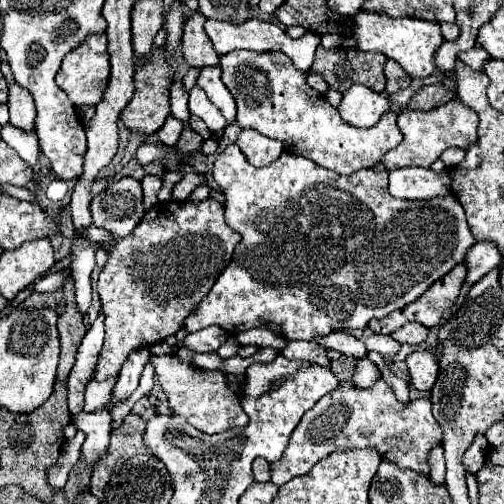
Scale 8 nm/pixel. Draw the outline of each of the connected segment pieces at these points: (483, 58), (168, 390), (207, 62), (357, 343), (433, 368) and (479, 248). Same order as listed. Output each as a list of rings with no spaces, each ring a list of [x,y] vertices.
[[[475,46],[475,48],[471,48],[471,50],[463,52],[463,54],[459,54],[457,58],[459,58],[461,62],[465,62],[467,66],[475,68],[475,70],[483,70],[483,64],[489,60],[489,54],[487,54],[483,48]]]
[[[155,356],[155,370],[157,370],[157,380],[161,382],[161,388],[167,394],[173,412],[187,418],[187,422],[197,430],[207,434],[219,434],[231,428],[247,426],[249,418],[243,412],[235,392],[227,388],[227,382],[223,380],[225,376],[221,372],[217,378],[217,370],[203,372],[197,366],[179,362],[175,356]]]
[[[191,12],[185,18],[185,28],[183,28],[183,56],[189,66],[217,66],[219,64],[219,54],[211,46],[211,40],[205,34],[205,16],[201,12]]]
[[[339,330],[339,332],[331,332],[323,338],[315,338],[315,342],[321,348],[333,348],[345,356],[353,356],[353,358],[365,358],[367,356],[367,348],[363,346],[363,342],[359,338],[355,338],[351,332]]]
[[[417,350],[417,352],[409,354],[407,366],[409,366],[409,378],[411,378],[413,388],[417,388],[417,390],[433,388],[433,384],[437,380],[437,372],[439,372],[439,362],[431,352]]]
[[[477,242],[471,246],[471,252],[465,254],[465,266],[467,266],[467,278],[465,284],[475,284],[481,280],[487,272],[499,268],[503,262],[503,256],[499,254],[497,246],[491,242]]]

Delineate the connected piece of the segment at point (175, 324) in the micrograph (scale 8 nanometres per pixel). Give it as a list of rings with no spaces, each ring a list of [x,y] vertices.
[[[207,198],[201,202],[159,202],[145,212],[143,220],[129,236],[115,238],[113,234],[107,234],[107,230],[91,226],[89,238],[101,240],[101,246],[109,256],[97,282],[101,312],[105,314],[105,344],[99,356],[97,374],[85,390],[85,412],[95,412],[109,402],[119,370],[135,348],[163,342],[167,336],[181,329],[185,318],[193,314],[201,302],[201,284],[215,284],[217,276],[231,262],[233,250],[241,242],[241,236],[227,226],[223,206],[215,198]]]

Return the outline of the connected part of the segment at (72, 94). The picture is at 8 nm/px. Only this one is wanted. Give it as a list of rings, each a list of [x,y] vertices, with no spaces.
[[[97,34],[97,36],[89,36],[79,48],[75,48],[63,58],[63,64],[57,74],[57,86],[67,94],[67,98],[75,106],[83,106],[83,104],[95,106],[101,102],[105,86],[109,82],[109,54],[105,48],[107,48],[105,34]]]

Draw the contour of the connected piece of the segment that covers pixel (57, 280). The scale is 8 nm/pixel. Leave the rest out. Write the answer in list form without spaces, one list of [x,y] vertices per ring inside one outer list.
[[[51,272],[51,274],[47,274],[47,276],[43,276],[41,280],[37,280],[37,282],[35,282],[35,286],[33,286],[33,292],[37,292],[37,294],[55,292],[55,290],[57,290],[57,288],[63,284],[63,280],[65,280],[65,274]]]

